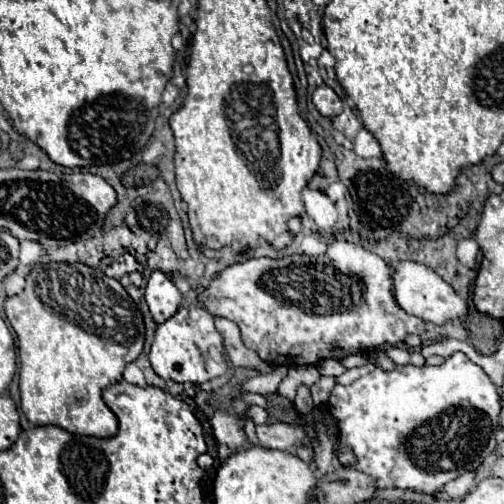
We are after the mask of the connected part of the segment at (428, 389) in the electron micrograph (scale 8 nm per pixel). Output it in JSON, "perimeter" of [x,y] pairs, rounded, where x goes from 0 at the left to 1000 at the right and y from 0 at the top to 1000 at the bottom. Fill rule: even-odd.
{"perimeter":[[[899,700],[871,728],[823,728],[815,720],[784,724],[776,736],[744,728],[696,764],[669,760],[649,810],[677,855],[677,883],[704,903],[700,923],[688,923],[688,931],[740,946],[748,970],[812,970],[851,982],[911,942],[946,931],[966,907],[966,871],[970,899],[982,891],[994,792],[954,728],[935,720],[919,700]]]}

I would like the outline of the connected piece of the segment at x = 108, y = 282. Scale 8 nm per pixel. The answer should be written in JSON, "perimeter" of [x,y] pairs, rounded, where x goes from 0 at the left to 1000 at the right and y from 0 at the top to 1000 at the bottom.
{"perimeter":[[[89,522],[62,534],[50,573],[10,593],[14,633],[38,677],[38,776],[42,815],[65,843],[113,843],[129,855],[181,867],[220,867],[232,827],[200,792],[200,776],[236,756],[244,728],[268,716],[284,692],[284,625],[244,565],[192,534],[161,522]]]}

